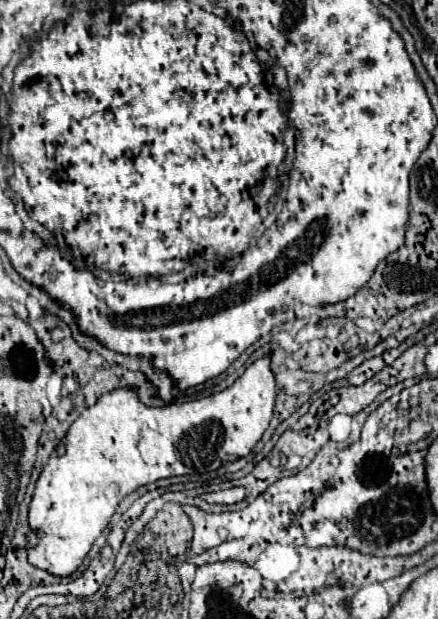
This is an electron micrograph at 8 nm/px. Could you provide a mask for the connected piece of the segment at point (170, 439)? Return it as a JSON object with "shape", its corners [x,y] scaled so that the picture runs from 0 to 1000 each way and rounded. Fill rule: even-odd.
{"shape":[[[614,574],[587,580],[582,586],[573,586],[559,603],[527,622],[518,625],[514,632],[505,635],[491,635],[491,638],[477,638],[477,641],[463,641],[463,645],[445,645],[445,648],[432,648],[432,651],[390,651],[390,654],[377,654],[377,658],[363,658],[363,661],[349,661],[349,658],[331,658],[313,638],[304,635],[304,628],[263,628],[253,635],[240,635],[235,641],[226,641],[226,648],[212,654],[212,658],[199,658],[180,674],[176,680],[158,690],[153,703],[144,706],[144,712],[135,716],[135,722],[116,732],[107,751],[98,754],[84,780],[80,780],[80,793],[75,793],[75,806],[66,813],[66,864],[62,864],[62,893],[66,893],[66,910],[84,919],[98,919],[116,929],[130,929],[130,932],[153,932],[162,929],[167,922],[176,922],[176,916],[189,910],[194,897],[203,893],[208,880],[217,877],[217,871],[235,861],[235,855],[244,851],[249,838],[258,835],[267,816],[295,800],[304,796],[308,790],[336,784],[336,780],[349,780],[349,777],[363,777],[363,774],[377,774],[377,771],[395,771],[395,767],[459,767],[459,764],[473,764],[473,761],[486,761],[486,758],[500,758],[505,751],[514,748],[532,748],[537,742],[546,738],[559,738],[582,719],[587,712],[596,709],[596,703],[605,700],[605,693],[614,690],[614,680],[619,680],[619,670],[623,670],[623,651],[628,651],[628,638],[632,638],[632,628],[628,628],[628,612],[623,612],[623,603],[619,603],[619,593],[614,593]]]}

